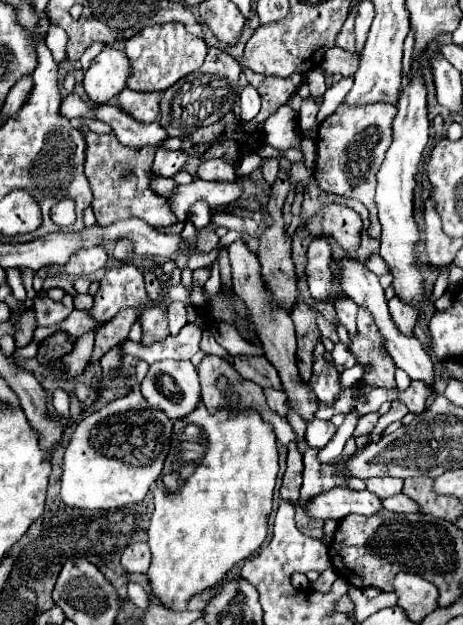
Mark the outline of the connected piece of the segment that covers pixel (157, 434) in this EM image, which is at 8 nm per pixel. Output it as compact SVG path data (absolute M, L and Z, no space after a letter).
M139 389L85 417L65 449L61 499L77 509L117 509L143 501L163 469L171 443L171 419L149 407Z

